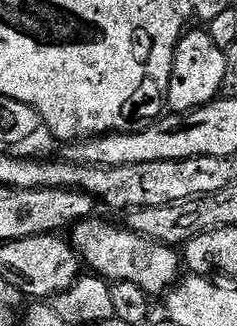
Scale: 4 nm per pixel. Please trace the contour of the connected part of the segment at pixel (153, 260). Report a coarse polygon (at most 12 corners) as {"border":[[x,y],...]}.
{"border":[[77,221],[95,275],[151,296],[179,281],[180,254],[128,228]]}

